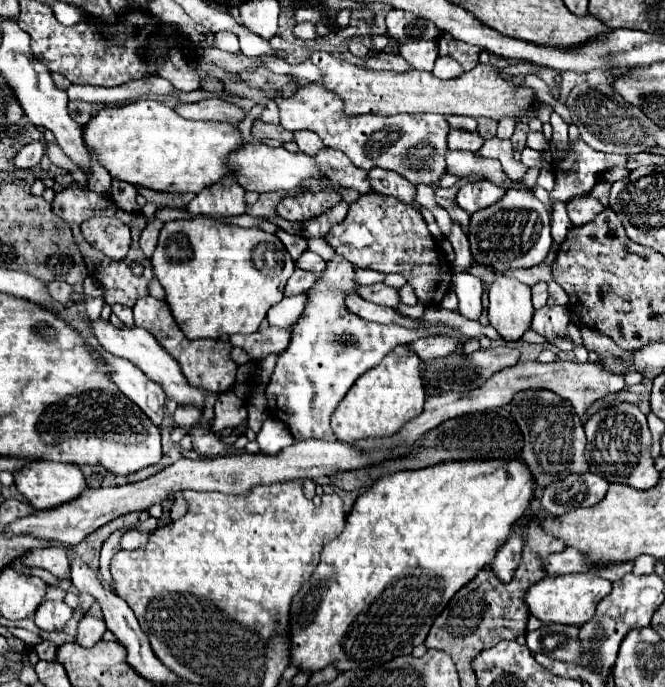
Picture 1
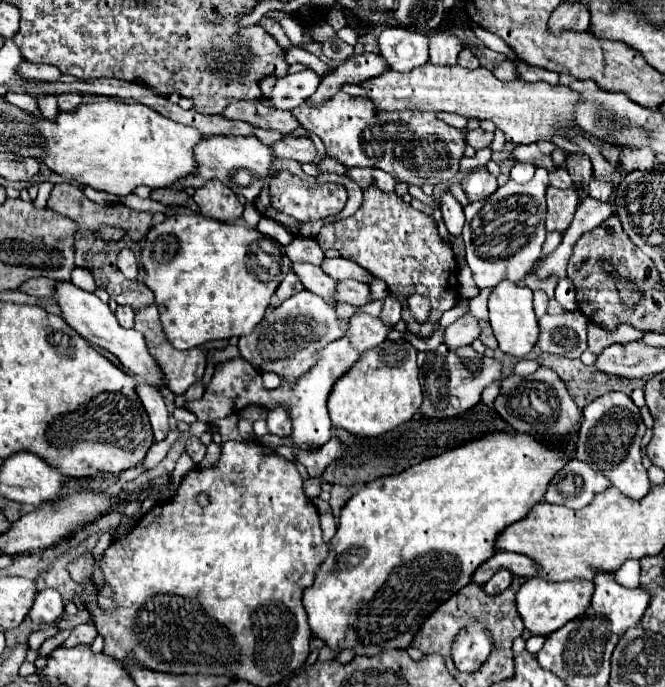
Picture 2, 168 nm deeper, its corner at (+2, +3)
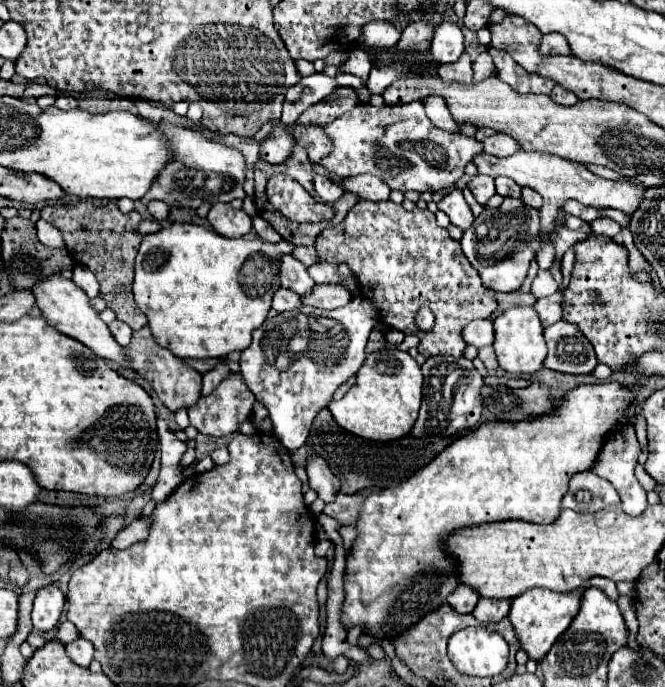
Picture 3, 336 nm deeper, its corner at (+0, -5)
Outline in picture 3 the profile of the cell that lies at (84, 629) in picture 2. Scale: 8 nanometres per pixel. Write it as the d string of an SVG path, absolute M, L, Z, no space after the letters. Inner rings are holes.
M76 638L74 642L70 642L70 644L66 646L66 652L68 652L68 656L70 656L72 662L76 662L78 666L88 668L90 662L92 662L94 646L92 646L88 640L84 640L84 638Z

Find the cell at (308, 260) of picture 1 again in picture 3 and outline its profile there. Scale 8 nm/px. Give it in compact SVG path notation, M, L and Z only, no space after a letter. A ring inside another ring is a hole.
M296 246L294 252L292 252L292 256L296 260L300 260L304 266L312 266L312 264L318 262L318 256L316 256L314 246Z

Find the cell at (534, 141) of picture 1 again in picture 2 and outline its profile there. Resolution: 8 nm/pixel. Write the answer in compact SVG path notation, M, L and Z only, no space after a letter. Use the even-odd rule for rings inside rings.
M536 143L518 146L518 148L512 152L512 156L514 156L516 160L520 160L520 162L532 162L534 166L544 166L544 168L548 168L548 170L554 170L554 168L556 168L556 166L552 164L550 156L540 154Z

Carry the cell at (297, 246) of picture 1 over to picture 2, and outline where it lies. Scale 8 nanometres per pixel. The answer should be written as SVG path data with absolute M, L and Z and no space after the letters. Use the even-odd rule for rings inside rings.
M262 218L262 220L258 222L258 230L264 232L266 236L272 236L272 238L278 240L282 246L288 246L288 244L294 240L294 236L292 236L280 222L270 220L270 218Z

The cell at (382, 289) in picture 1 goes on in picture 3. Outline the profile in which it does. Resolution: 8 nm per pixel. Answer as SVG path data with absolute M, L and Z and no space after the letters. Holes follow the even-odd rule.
M316 284L308 294L302 296L302 304L314 306L320 310L334 310L346 306L352 300L350 292L344 286L320 286Z

